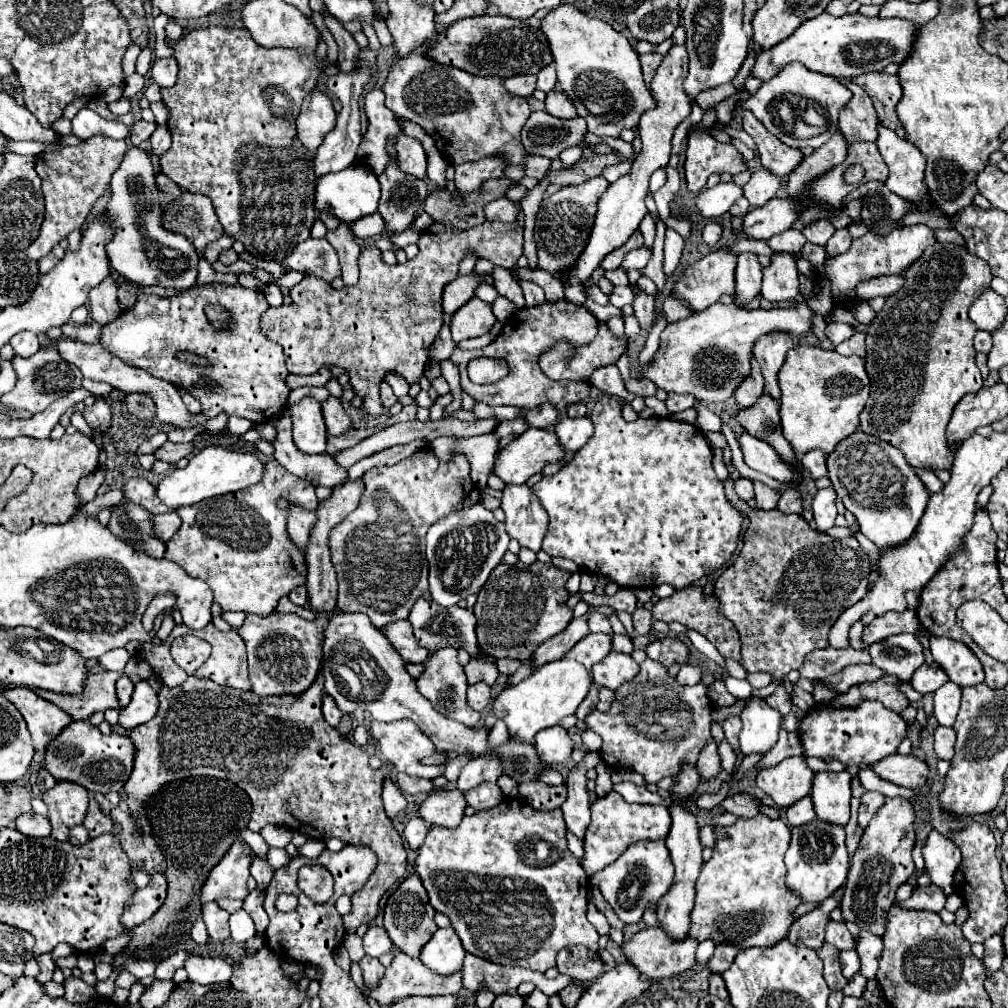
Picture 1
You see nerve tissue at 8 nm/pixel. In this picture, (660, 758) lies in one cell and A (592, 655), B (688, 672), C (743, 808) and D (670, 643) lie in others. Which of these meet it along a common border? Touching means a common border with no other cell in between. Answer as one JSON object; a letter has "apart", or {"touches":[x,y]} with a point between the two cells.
{"A":"apart","B":{"touches":[686,685]},"C":"apart","D":{"touches":[657,661]}}

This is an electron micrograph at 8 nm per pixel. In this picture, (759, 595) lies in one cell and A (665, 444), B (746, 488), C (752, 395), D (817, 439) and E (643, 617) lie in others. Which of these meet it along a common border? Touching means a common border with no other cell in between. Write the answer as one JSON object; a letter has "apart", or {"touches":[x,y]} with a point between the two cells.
{"A":{"touches":[730,501]},"B":{"touches":[737,494]},"C":"apart","D":"apart","E":"apart"}

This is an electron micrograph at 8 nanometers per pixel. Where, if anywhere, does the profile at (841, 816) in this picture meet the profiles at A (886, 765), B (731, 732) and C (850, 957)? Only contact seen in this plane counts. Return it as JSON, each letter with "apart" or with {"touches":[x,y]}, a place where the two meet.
{"A":"apart","B":"apart","C":"apart"}

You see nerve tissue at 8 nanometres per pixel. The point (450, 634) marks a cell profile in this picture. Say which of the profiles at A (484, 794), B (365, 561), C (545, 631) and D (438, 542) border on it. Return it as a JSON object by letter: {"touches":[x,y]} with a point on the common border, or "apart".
{"A":"apart","B":{"touches":[415,602]},"C":{"touches":[479,645]},"D":{"touches":[439,604]}}

